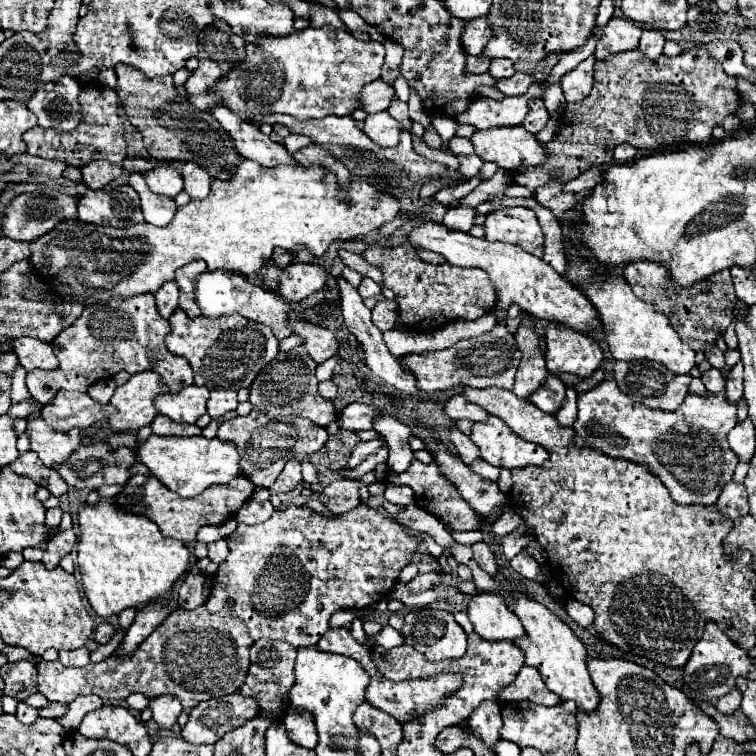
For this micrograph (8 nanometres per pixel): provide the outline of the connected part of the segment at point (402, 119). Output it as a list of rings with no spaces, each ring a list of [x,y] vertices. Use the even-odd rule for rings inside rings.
[[[394,99],[394,103],[392,103],[392,107],[388,109],[388,113],[402,125],[402,129],[412,131],[412,121],[410,121],[410,117],[408,117],[408,105],[406,105],[404,101]]]

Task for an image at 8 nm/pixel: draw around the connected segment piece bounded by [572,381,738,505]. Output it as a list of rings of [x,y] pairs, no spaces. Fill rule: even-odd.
[[[602,381],[596,389],[588,391],[586,397],[578,397],[578,417],[572,425],[576,435],[580,435],[590,447],[602,451],[604,455],[626,459],[632,463],[648,465],[652,473],[662,473],[662,483],[670,491],[672,499],[680,505],[714,505],[718,495],[722,493],[722,487],[732,479],[732,473],[736,469],[738,457],[732,453],[726,435],[736,425],[736,403],[730,403],[726,399],[726,393],[704,393],[704,395],[688,395],[684,399],[684,405],[676,411],[662,411],[662,409],[648,409],[636,401],[632,401],[628,395],[624,395],[616,381]],[[684,421],[692,435],[678,435],[676,423]]]

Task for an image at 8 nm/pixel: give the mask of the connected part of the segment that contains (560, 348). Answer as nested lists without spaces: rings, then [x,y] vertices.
[[[548,325],[544,357],[552,375],[574,373],[578,377],[588,377],[602,363],[602,349],[588,335],[564,325]]]

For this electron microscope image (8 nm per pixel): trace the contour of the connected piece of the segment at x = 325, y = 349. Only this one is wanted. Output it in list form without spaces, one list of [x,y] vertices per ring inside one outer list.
[[[290,321],[288,325],[292,333],[306,339],[304,349],[316,363],[322,363],[338,355],[338,337],[332,331],[324,329],[322,325],[314,325],[310,321]]]

